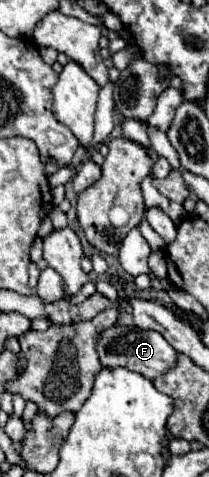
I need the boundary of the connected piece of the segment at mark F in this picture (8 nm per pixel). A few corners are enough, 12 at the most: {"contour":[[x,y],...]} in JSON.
{"contour":[[111,326],[97,342],[101,366],[155,380],[177,350],[155,330]]}

